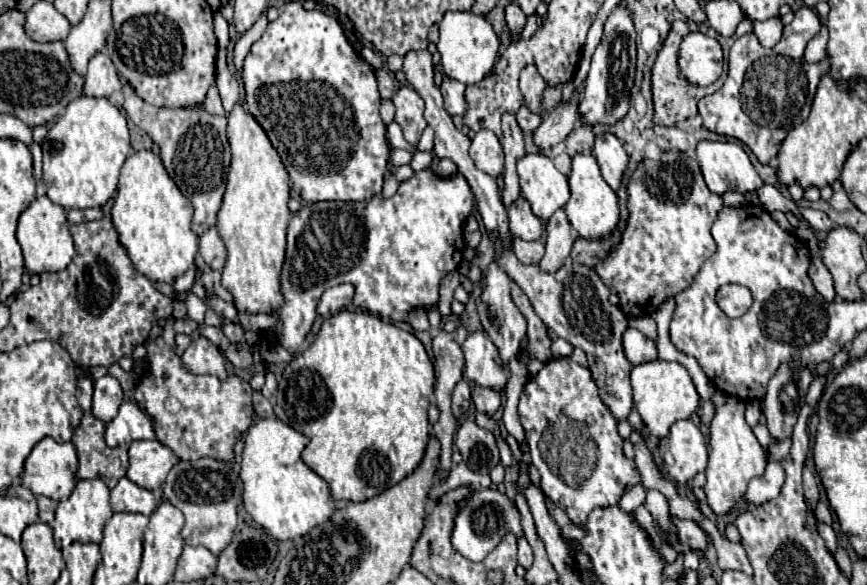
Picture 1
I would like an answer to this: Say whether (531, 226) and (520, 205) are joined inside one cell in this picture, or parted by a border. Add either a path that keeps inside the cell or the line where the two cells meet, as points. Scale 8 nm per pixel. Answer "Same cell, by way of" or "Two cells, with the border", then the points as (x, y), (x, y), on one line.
Same cell, by way of (526, 215)

